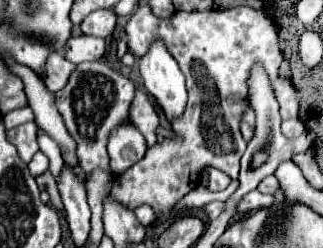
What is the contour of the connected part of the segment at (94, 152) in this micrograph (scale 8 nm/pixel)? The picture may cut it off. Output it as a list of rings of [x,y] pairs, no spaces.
[[[87,61],[77,65],[63,91],[55,95],[63,121],[71,137],[77,141],[77,157],[81,167],[87,171],[87,175],[95,167],[109,171],[109,157],[105,149],[107,137],[113,127],[129,121],[129,107],[133,95],[135,95],[135,85],[127,77],[111,69],[105,61],[93,61],[93,63]]]

